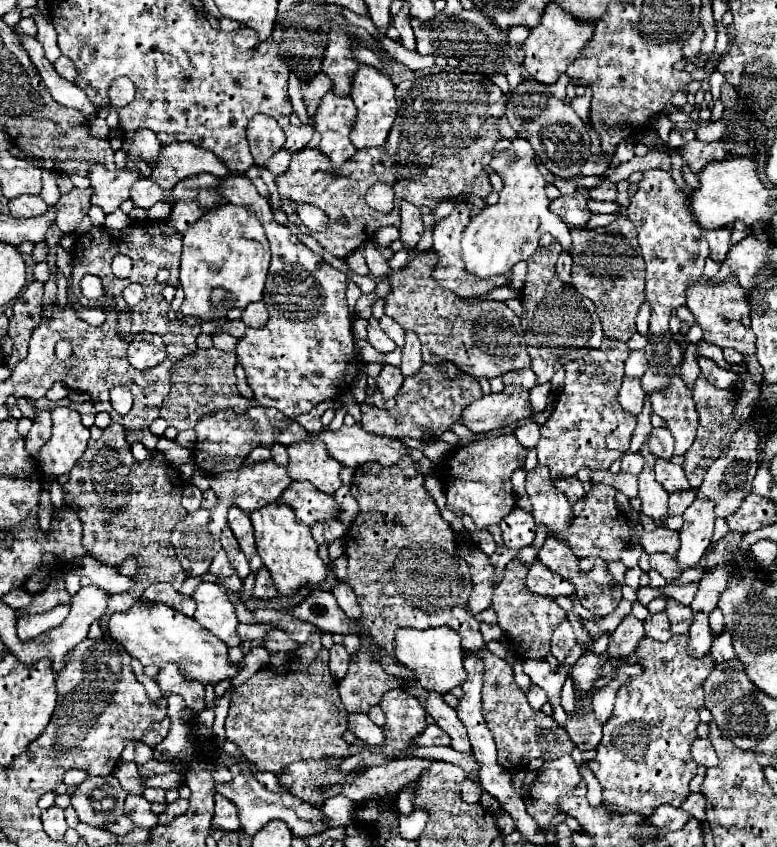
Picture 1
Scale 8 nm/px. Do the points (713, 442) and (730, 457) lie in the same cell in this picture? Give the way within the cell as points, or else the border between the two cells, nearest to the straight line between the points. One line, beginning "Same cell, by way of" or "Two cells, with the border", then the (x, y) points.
Two cells, with the border (696, 491), (701, 487), (710, 465), (719, 458), (725, 446), (729, 445), (735, 430), (744, 423)

